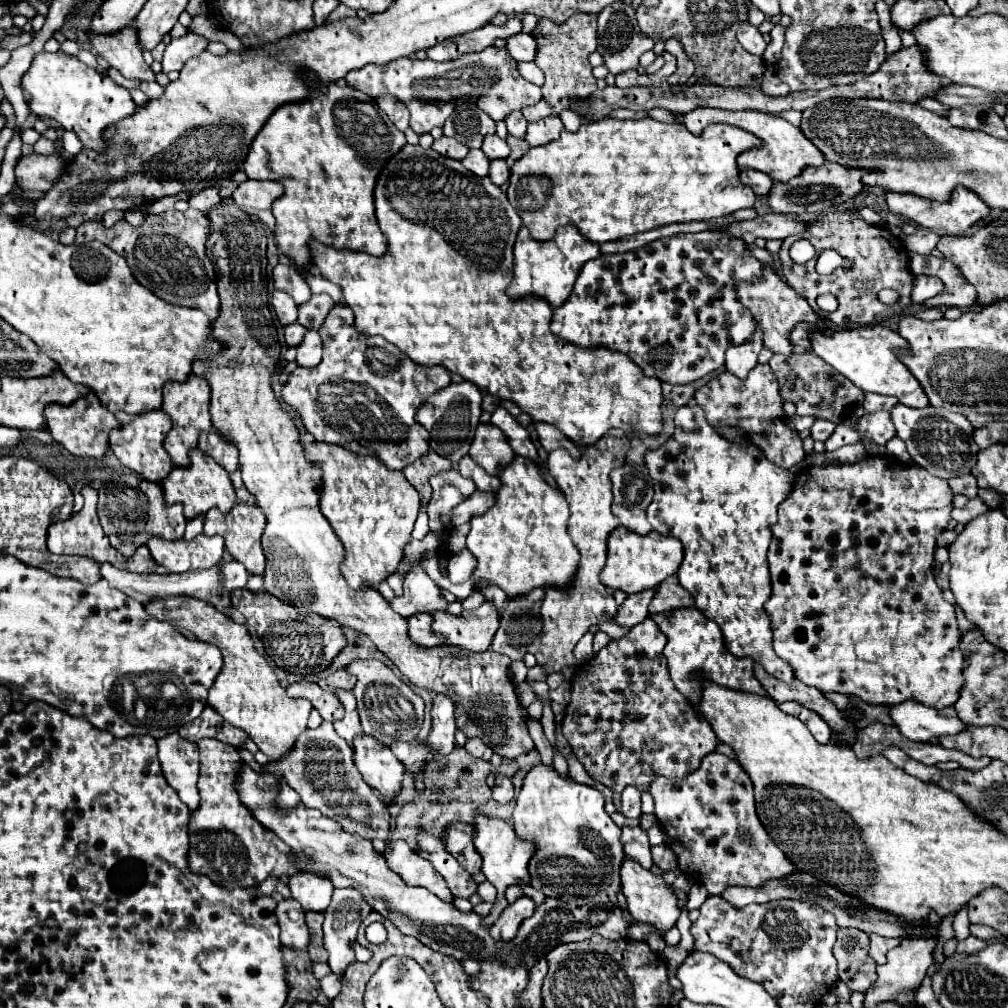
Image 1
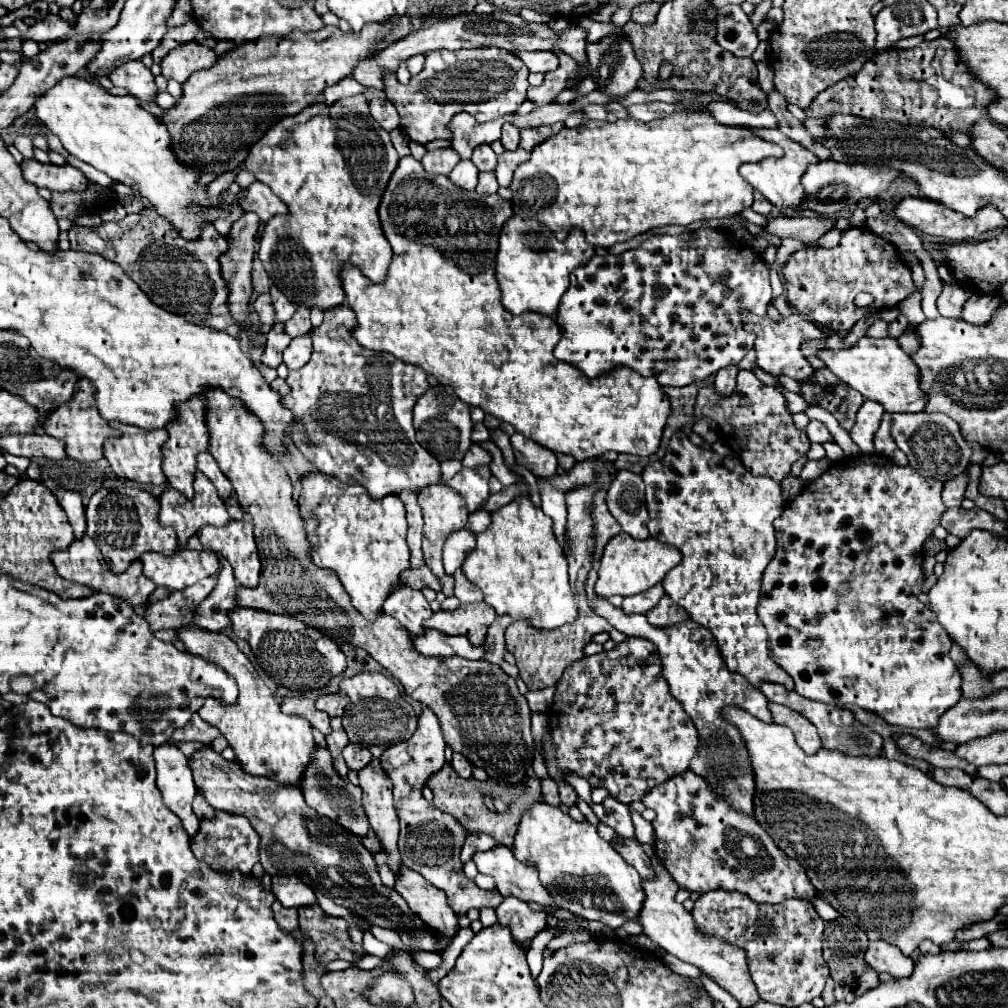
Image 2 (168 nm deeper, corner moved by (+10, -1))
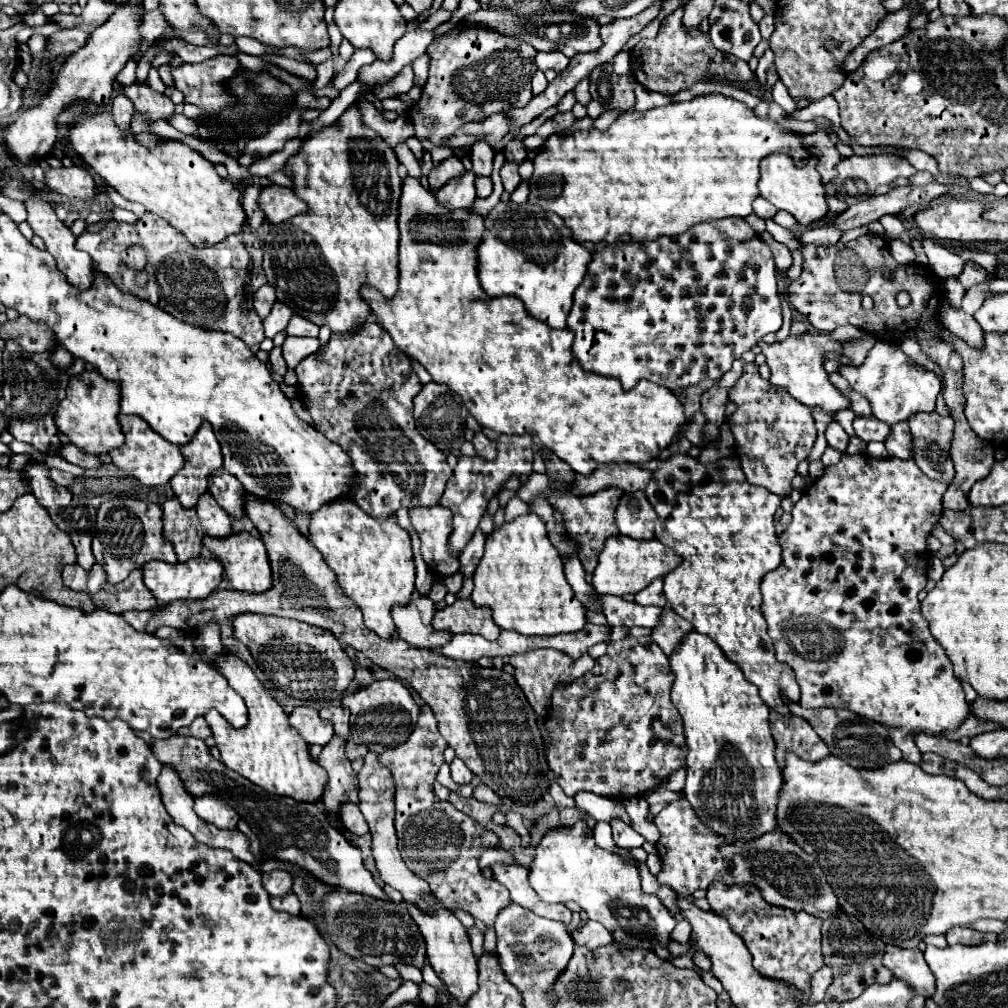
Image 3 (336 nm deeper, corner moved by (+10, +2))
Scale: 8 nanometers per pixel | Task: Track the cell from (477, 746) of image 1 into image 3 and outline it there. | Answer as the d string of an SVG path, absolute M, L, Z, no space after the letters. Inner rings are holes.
M455 758L455 760L451 762L451 778L453 778L453 782L455 782L455 784L463 786L463 784L469 784L469 782L471 782L473 772L463 764L463 760Z

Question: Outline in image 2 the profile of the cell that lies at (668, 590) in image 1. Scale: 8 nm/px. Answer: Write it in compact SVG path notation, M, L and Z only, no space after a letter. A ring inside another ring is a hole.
M663 595L661 603L657 603L657 607L653 607L653 611L647 611L645 617L655 627L669 627L669 625L681 623L681 621L687 619L685 611L677 603L673 603L669 599L669 595Z

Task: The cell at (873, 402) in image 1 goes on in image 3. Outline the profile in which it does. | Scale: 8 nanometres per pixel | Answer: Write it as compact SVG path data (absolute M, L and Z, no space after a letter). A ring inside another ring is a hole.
M861 416L853 422L853 428L857 432L857 436L865 442L883 442L891 428L887 424L883 424L881 420L877 420L875 416Z

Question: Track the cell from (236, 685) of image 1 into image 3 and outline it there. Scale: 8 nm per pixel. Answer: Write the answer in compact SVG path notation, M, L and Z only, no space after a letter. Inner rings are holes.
M223 654L223 658L219 658L215 666L227 678L229 686L243 696L249 708L249 724L239 730L229 726L229 722L225 722L219 712L207 712L205 716L225 766L239 772L243 778L257 784L269 794L289 796L297 802L321 800L327 784L325 770L309 758L309 746L289 724L289 718L283 708L267 694L267 690L263 690L253 670L233 654Z

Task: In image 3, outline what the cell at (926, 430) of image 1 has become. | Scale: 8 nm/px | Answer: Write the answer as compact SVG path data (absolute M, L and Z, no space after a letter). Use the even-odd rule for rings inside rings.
M919 412L909 420L913 434L913 452L919 468L933 480L951 482L955 476L953 460L949 456L953 438L953 418L937 412Z

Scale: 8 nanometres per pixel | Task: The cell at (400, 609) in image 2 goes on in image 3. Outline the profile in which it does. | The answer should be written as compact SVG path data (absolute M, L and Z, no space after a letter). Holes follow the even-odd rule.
M413 594L407 606L395 606L391 616L397 626L397 634L401 640L413 644L415 648L439 648L451 640L451 632L435 630L431 626L433 618L433 602L419 594Z

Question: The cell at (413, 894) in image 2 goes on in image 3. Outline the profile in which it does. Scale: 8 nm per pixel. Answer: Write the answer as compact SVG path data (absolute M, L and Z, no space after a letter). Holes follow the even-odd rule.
M427 894L425 896L429 906L433 908L433 912L421 912L415 906L409 906L409 912L413 916L413 920L417 922L425 944L427 944L427 960L431 964L431 968L437 972L437 976L441 978L441 982L447 986L447 990L451 992L451 996L465 1006L469 996L473 996L473 992L477 992L479 984L477 984L477 962L475 956L471 952L471 944L469 944L469 936L463 928L463 924L453 916L451 910L443 908L443 904L433 896Z

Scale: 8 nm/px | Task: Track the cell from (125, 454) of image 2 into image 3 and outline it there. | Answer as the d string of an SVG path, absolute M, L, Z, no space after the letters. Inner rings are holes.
M119 416L119 422L121 422L121 430L125 434L125 444L121 448L109 452L111 462L117 468L127 470L133 478L137 478L145 486L167 484L183 468L185 460L183 460L179 448L175 444L169 444L163 436L157 436L145 424L145 420L141 420L139 416Z

